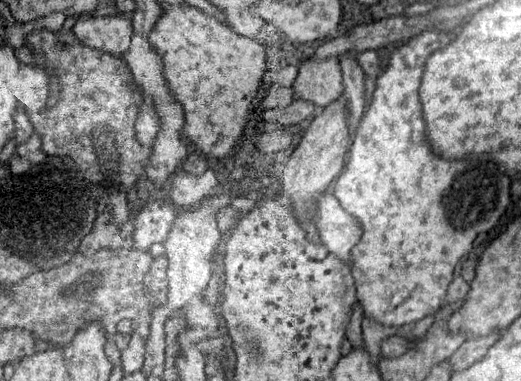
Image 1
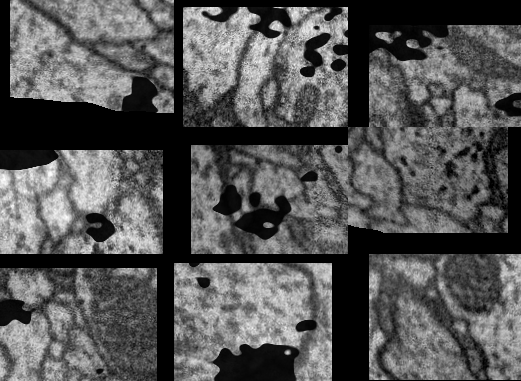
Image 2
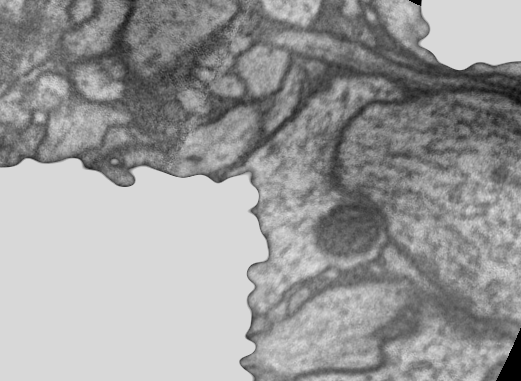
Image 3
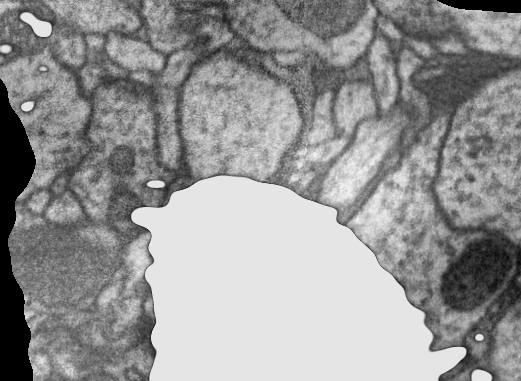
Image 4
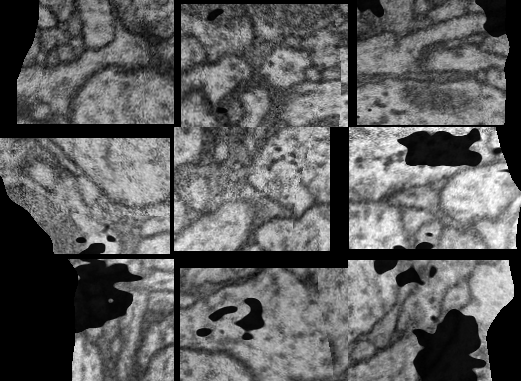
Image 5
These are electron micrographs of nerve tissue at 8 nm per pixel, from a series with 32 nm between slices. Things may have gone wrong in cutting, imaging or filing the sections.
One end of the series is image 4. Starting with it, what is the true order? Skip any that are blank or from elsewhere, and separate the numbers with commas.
4, 5, 1, 3, 2

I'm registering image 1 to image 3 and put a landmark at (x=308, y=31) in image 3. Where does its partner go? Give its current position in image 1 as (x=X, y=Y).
(x=340, y=35)

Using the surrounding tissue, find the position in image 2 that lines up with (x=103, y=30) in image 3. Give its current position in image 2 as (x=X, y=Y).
(x=246, y=100)

